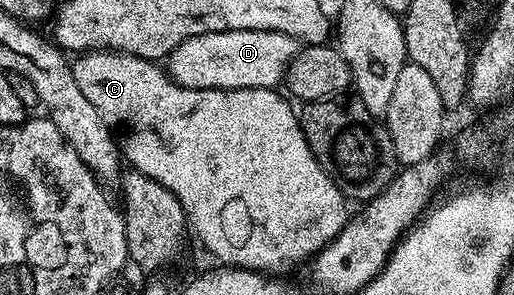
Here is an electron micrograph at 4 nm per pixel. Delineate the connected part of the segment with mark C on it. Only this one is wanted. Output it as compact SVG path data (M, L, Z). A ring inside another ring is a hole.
M91 50L79 55L73 61L72 67L74 77L84 98L88 98L88 102L92 102L92 106L96 106L96 110L104 118L106 125L115 133L120 134L120 151L128 161L129 167L140 174L148 174L148 178L160 182L160 186L164 186L168 190L172 190L172 194L176 194L180 206L186 212L189 231L193 235L194 232L198 235L199 242L218 259L215 261L231 268L247 268L263 274L286 274L282 272L296 267L301 260L307 259L306 261L309 261L317 256L325 244L331 244L334 241L336 234L340 234L340 230L346 224L348 219L347 197L312 154L302 133L299 113L296 108L294 112L293 106L295 107L295 105L285 95L282 97L281 91L272 88L241 88L224 92L221 88L185 88L170 79L163 69L161 72L158 69L161 67L155 61L113 50Z

